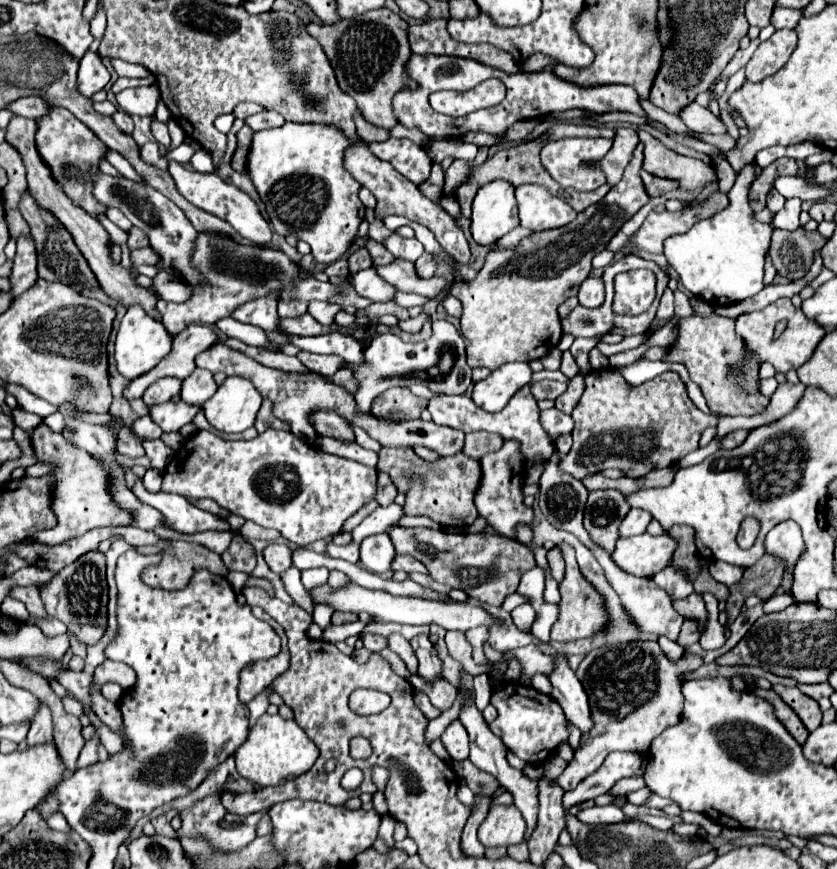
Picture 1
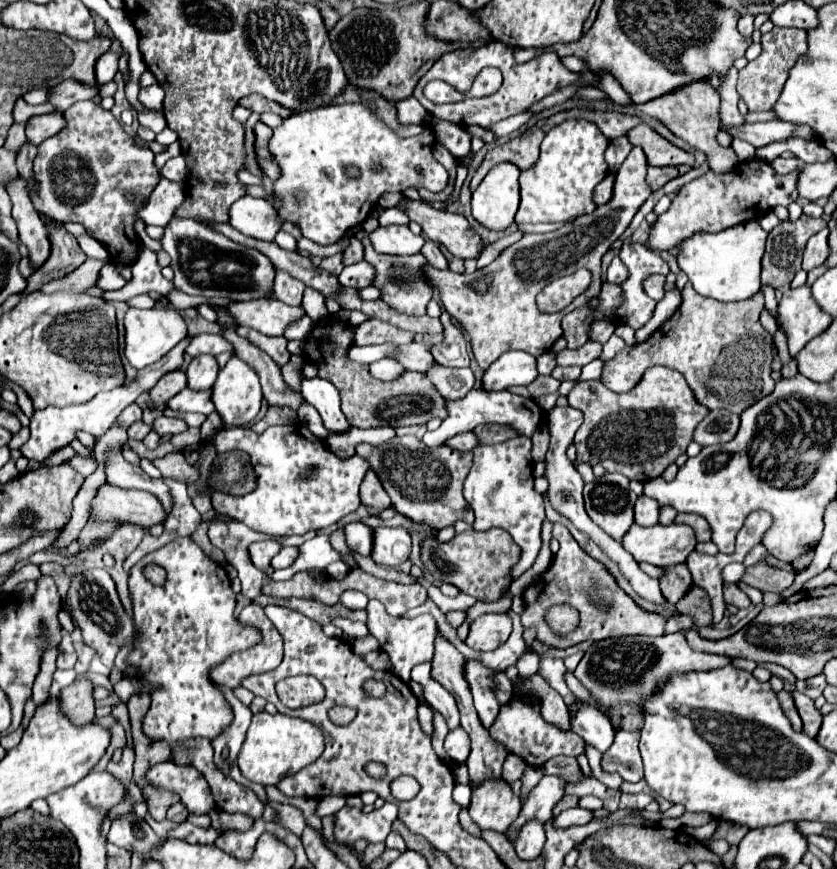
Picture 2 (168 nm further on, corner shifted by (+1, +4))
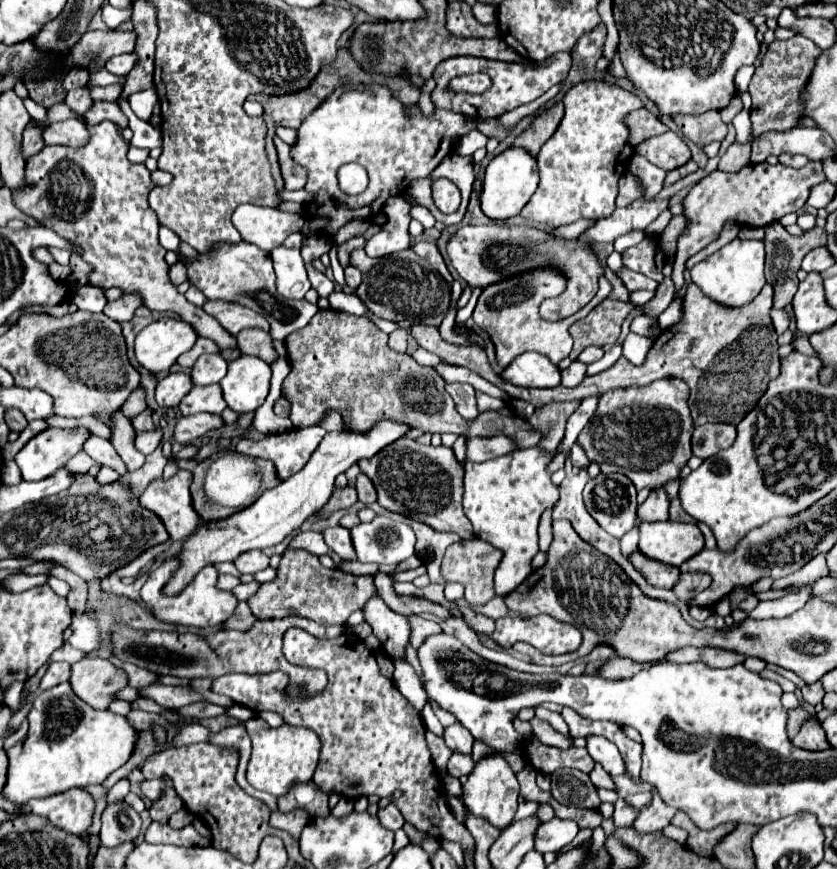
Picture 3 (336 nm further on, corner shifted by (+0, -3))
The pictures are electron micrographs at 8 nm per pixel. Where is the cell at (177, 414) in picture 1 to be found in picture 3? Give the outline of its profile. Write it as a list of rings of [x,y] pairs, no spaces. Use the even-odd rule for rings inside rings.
[[[212,385],[212,387],[192,387],[192,391],[180,403],[182,415],[222,413],[224,409],[226,409],[226,403],[224,403],[220,385]]]

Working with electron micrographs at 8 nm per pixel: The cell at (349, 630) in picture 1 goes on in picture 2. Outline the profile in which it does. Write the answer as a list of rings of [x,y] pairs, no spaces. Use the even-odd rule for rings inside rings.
[[[369,600],[367,626],[369,626],[369,632],[379,640],[381,650],[385,650],[389,654],[393,672],[405,682],[409,682],[409,672],[415,664],[421,664],[421,662],[427,662],[433,658],[433,652],[435,652],[433,636],[437,632],[437,626],[435,626],[433,616],[429,616],[429,614],[417,616],[417,618],[393,618],[387,614],[385,606],[379,600]]]

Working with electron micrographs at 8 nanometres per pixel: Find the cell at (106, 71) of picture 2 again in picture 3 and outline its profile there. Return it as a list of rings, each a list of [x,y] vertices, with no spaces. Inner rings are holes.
[[[122,53],[122,55],[116,55],[112,59],[106,61],[106,69],[114,75],[128,75],[132,71],[132,67],[136,67],[138,63],[138,55],[136,53]]]

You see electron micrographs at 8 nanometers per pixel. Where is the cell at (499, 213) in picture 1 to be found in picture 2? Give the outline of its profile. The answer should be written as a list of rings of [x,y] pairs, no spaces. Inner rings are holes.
[[[503,162],[491,168],[473,192],[473,218],[487,230],[499,232],[515,222],[519,208],[519,174],[521,170],[515,164]]]

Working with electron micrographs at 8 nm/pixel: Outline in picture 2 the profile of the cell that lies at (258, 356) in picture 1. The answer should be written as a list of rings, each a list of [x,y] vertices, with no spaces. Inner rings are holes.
[[[301,378],[301,394],[303,398],[317,408],[317,412],[323,418],[323,424],[331,432],[345,432],[349,428],[341,408],[339,408],[339,392],[337,388],[323,378]]]

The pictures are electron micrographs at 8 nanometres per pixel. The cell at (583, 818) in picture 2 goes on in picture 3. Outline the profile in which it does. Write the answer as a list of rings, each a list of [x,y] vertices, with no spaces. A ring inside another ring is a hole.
[[[550,819],[546,823],[540,823],[534,835],[534,849],[538,853],[548,853],[548,851],[558,851],[564,845],[568,845],[578,833],[578,827],[574,821],[566,819]]]

